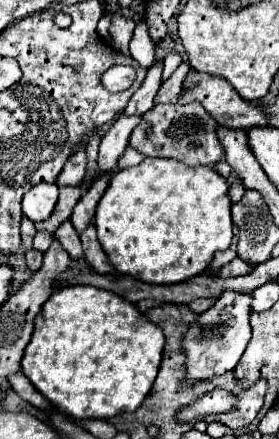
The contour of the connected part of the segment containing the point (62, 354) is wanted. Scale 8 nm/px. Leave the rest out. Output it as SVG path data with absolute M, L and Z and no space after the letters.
M63 286L51 294L35 318L35 332L25 348L21 368L31 384L63 414L75 420L111 418L137 410L147 398L157 378L163 346L165 336L161 328L147 320L135 304L95 286Z

